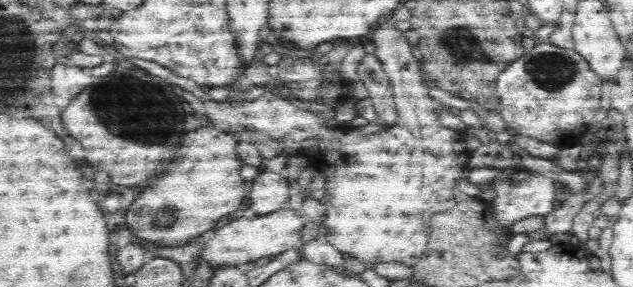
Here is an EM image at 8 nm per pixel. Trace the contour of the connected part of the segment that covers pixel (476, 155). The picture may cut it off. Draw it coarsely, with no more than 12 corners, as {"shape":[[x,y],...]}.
{"shape":[[482,143],[470,152],[469,172],[485,168],[519,167],[517,157],[503,146]]}

